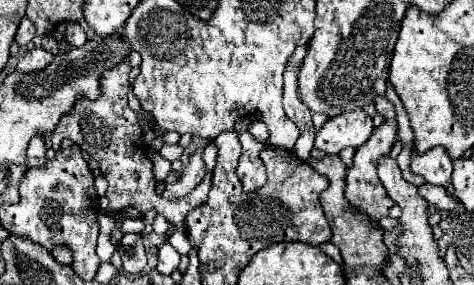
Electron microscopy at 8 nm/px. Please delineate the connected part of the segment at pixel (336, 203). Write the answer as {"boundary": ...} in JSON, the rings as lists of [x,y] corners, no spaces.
{"boundary":[[[337,154],[327,155],[322,159],[308,158],[306,162],[316,169],[318,173],[322,173],[330,185],[328,189],[324,189],[320,193],[320,203],[322,203],[322,209],[324,209],[324,215],[332,227],[332,243],[340,249],[342,253],[342,259],[344,259],[344,265],[348,269],[354,269],[354,267],[372,267],[372,269],[384,269],[384,261],[386,261],[386,255],[388,255],[388,249],[382,241],[382,229],[376,227],[376,225],[370,225],[372,219],[356,209],[352,203],[348,203],[348,199],[344,197],[344,181],[346,181],[346,165],[344,161],[340,159]]]}

